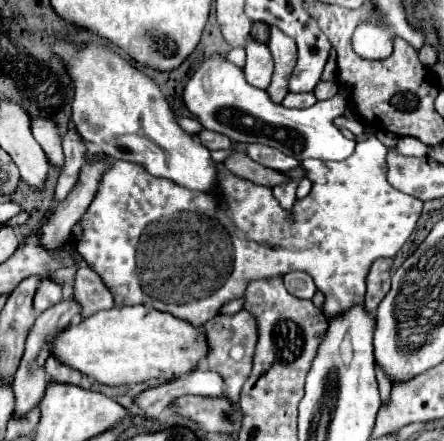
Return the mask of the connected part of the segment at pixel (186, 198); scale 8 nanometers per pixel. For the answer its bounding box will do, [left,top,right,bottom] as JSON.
[76,127,422,325]

